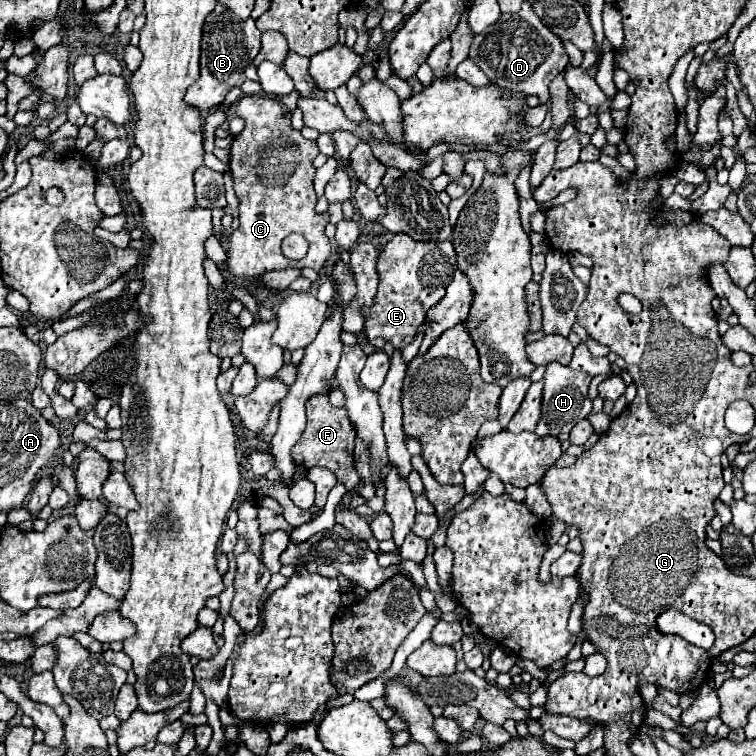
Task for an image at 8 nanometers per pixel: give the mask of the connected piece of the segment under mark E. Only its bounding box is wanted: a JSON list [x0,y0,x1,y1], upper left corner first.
[361,233,457,349]

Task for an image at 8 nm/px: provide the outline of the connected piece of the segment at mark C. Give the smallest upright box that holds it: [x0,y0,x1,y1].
[225,95,331,279]

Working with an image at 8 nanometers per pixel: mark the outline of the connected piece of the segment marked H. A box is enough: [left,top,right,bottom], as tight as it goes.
[535,363,591,437]

